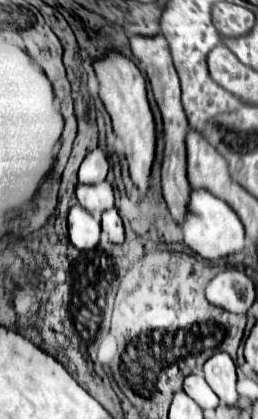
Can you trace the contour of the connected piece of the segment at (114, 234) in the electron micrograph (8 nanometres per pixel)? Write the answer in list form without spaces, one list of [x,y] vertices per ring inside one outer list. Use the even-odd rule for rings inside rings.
[[[108,209],[106,213],[102,213],[102,231],[108,235],[112,243],[124,241],[124,227],[116,209]]]

